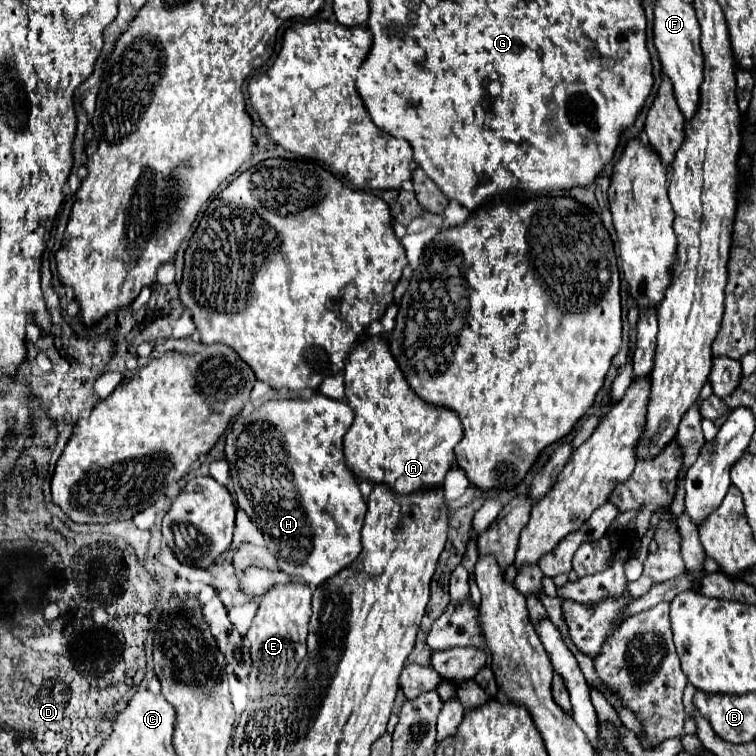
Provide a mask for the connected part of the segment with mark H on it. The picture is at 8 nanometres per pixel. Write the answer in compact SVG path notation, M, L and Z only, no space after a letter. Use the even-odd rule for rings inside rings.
M314 393L308 399L280 399L280 401L266 401L262 403L256 411L252 411L248 417L240 417L228 437L226 437L226 461L230 463L230 477L234 483L234 493L236 493L236 501L240 505L240 509L244 509L248 513L248 517L252 519L252 523L262 531L264 539L266 539L266 547L268 551L278 559L278 565L284 573L288 573L290 577L304 581L308 585L320 585L326 579L330 579L332 575L336 575L340 569L344 569L346 565L350 565L362 551L360 545L360 529L362 529L362 521L364 521L364 513L366 513L366 503L360 495L358 489L358 481L352 475L352 471L344 465L344 453L342 453L342 441L346 431L350 429L354 421L354 411L350 409L350 405L346 401L334 401L324 397L322 393ZM248 425L262 425L260 431L250 431Z

